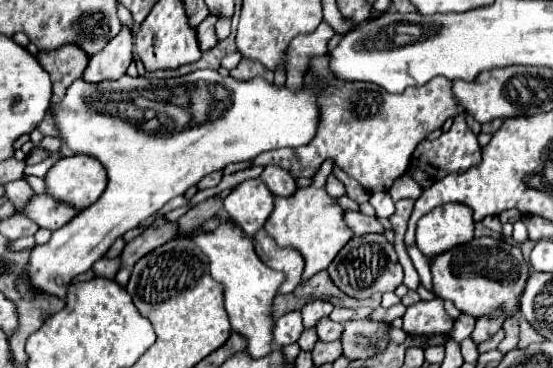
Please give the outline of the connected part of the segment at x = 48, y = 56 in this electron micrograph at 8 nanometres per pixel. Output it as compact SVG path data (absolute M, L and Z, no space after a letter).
M63 44L57 50L41 50L37 60L53 78L53 102L57 104L57 100L65 96L67 88L83 76L89 56L77 44Z

